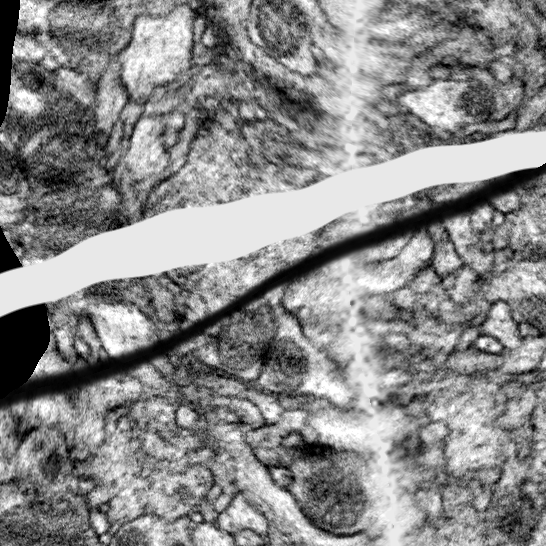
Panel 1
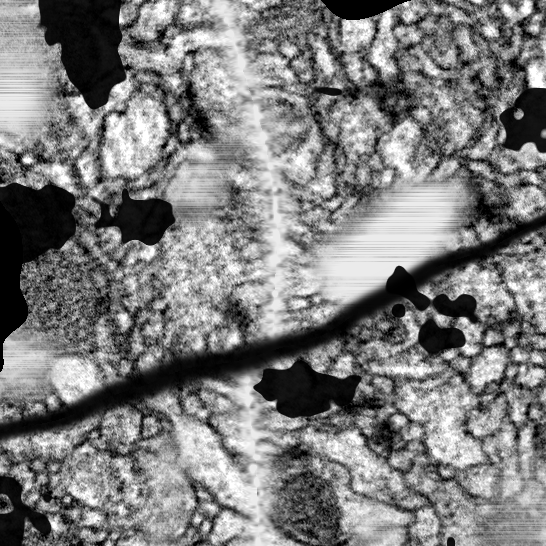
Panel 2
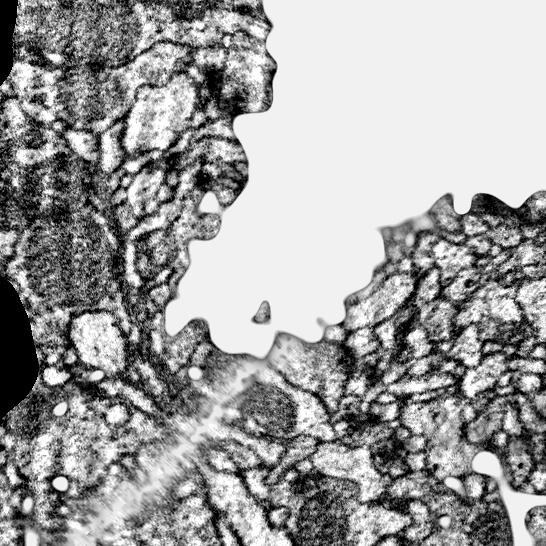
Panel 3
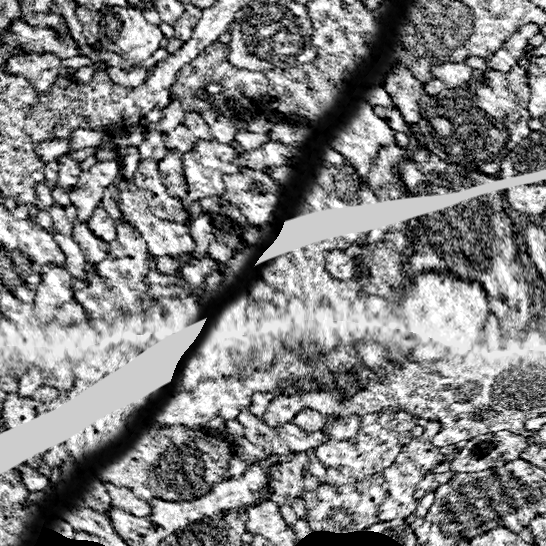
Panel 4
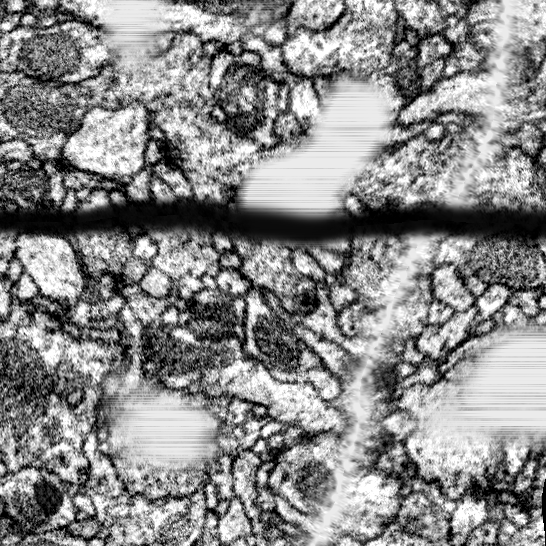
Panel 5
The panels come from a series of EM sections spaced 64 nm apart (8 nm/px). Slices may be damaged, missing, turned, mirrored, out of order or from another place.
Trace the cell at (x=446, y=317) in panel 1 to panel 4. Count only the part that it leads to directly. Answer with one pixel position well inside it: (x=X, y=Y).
(x=76, y=264)

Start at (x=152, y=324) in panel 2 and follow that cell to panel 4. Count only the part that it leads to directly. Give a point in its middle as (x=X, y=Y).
(x=341, y=266)

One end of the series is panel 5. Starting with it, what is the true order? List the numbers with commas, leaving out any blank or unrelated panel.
5, 4, 1, 3, 2

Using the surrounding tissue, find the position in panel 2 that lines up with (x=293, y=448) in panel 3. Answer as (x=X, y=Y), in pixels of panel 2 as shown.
(x=271, y=420)

